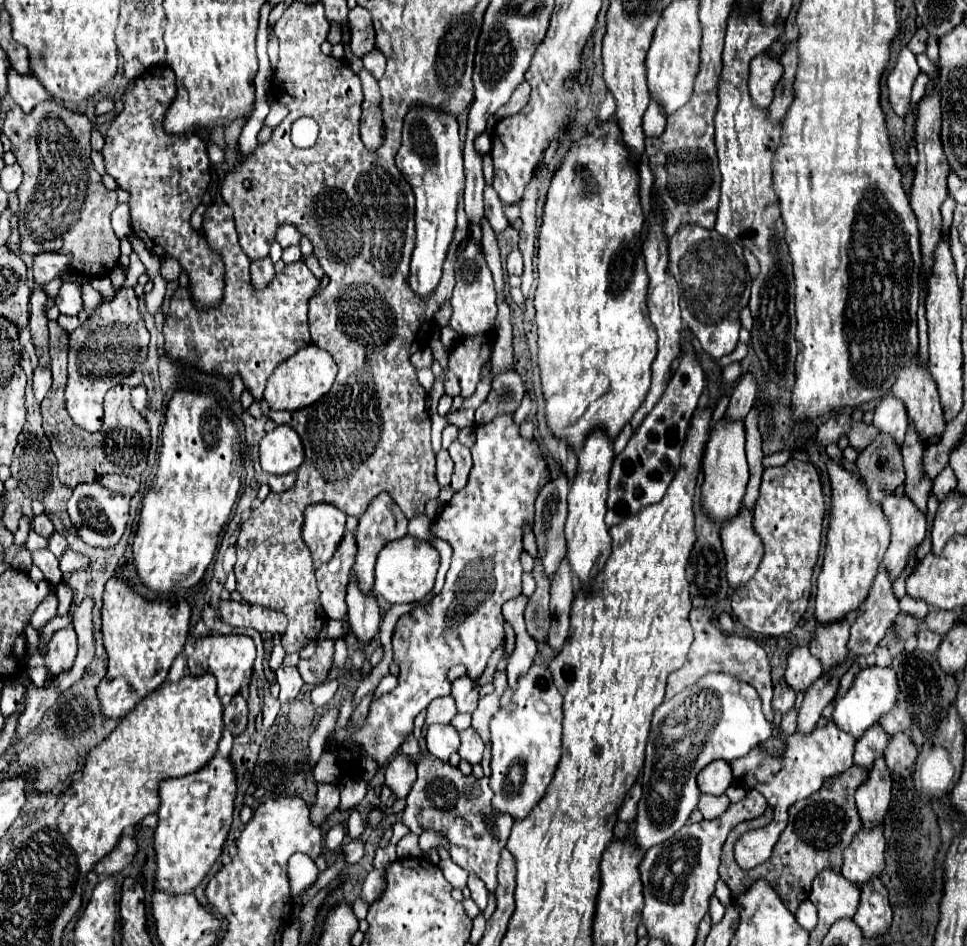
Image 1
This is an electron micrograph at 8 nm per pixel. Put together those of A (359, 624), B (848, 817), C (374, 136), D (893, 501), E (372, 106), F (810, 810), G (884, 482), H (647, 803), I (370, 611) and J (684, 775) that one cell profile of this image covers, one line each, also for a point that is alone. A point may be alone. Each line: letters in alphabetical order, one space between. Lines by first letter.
A I
B F
C E
D
G
H J

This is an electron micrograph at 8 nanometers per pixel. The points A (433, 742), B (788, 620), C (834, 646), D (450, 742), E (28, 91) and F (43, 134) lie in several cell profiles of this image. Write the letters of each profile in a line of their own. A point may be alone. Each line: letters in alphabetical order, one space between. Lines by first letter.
A D
B
C
E
F

